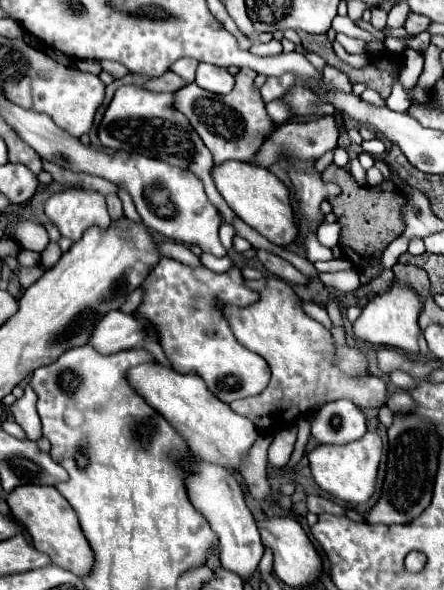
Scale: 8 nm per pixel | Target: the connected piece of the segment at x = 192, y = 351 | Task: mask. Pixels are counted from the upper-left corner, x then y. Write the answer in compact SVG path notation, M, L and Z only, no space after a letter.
M161 258L143 282L143 288L145 298L137 314L157 328L161 348L177 372L201 376L207 388L227 404L261 394L267 388L271 378L267 362L235 340L227 320L219 312L223 304L247 306L259 298L257 292L243 284L243 274L237 266L225 274L217 274L205 266L191 268L177 260Z

